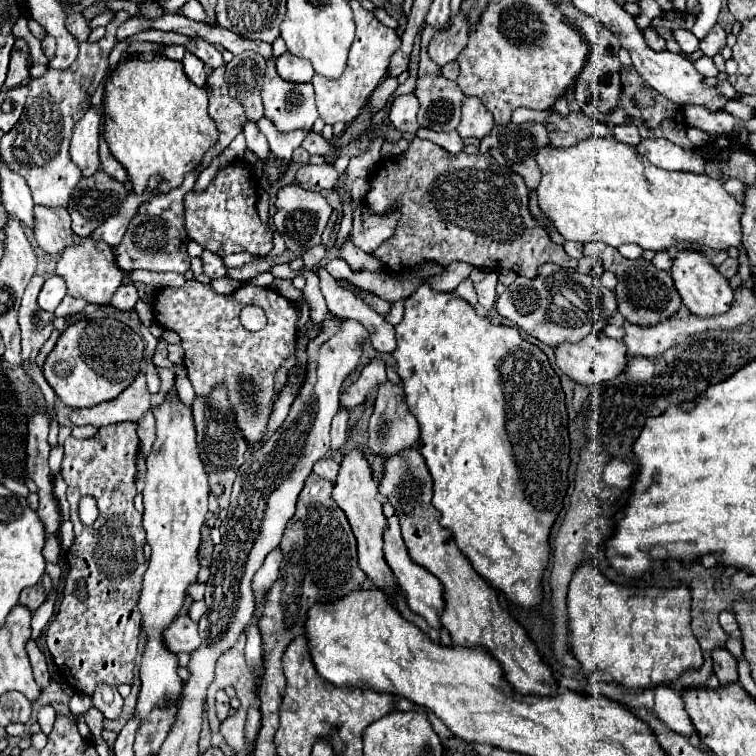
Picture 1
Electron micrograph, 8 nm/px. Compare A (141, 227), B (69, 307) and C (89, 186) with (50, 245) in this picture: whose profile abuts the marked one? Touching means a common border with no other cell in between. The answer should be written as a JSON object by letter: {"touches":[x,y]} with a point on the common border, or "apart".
{"A":"apart","B":"apart","C":{"touches":[70,224]}}

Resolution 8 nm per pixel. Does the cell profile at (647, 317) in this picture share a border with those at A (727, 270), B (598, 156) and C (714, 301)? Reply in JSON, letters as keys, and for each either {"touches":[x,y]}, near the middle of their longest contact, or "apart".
{"A":"apart","B":{"touches":[601,242]},"C":{"touches":[675,287]}}

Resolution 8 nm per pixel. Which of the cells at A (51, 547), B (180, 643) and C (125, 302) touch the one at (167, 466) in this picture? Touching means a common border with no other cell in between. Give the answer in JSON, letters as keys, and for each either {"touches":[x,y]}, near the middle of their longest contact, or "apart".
{"A":"apart","B":{"touches":[164,635]},"C":"apart"}

